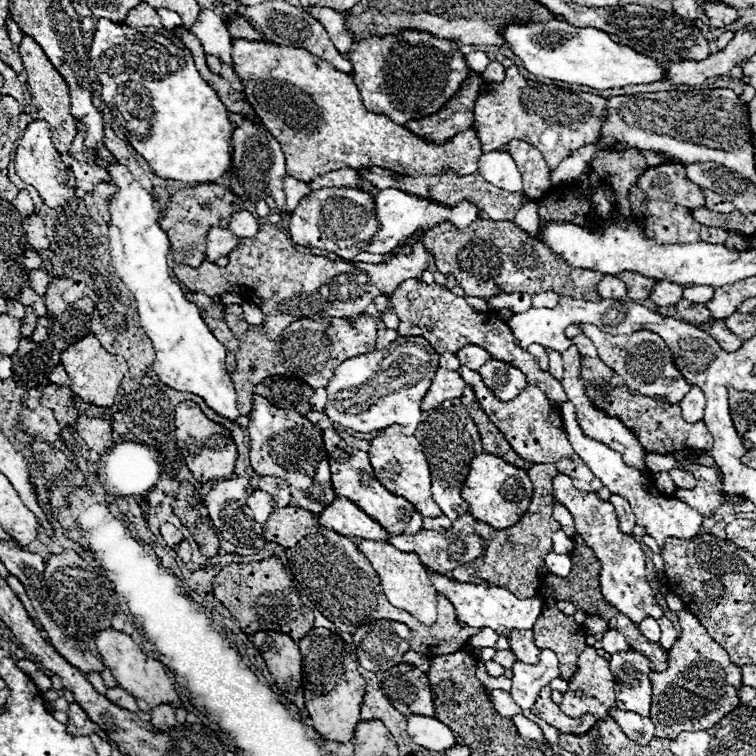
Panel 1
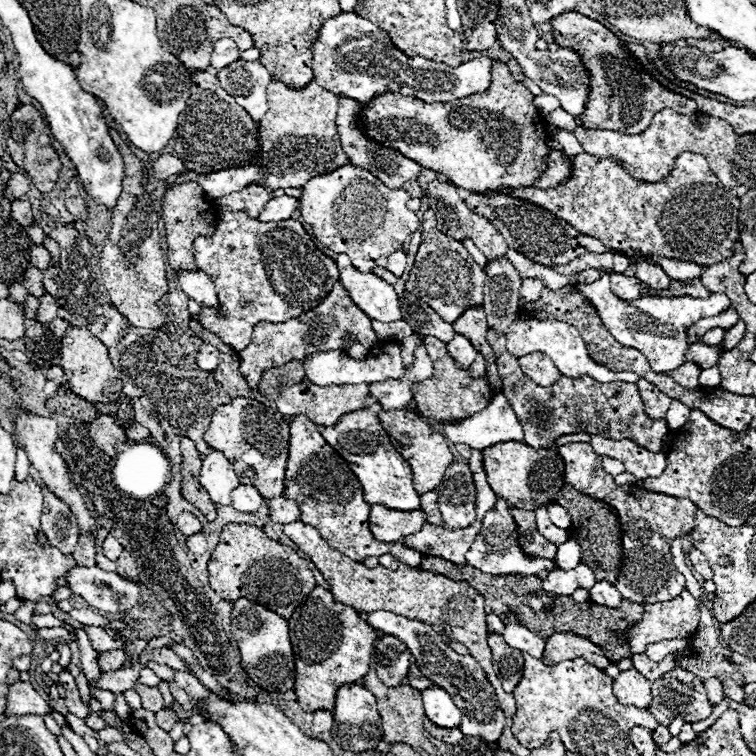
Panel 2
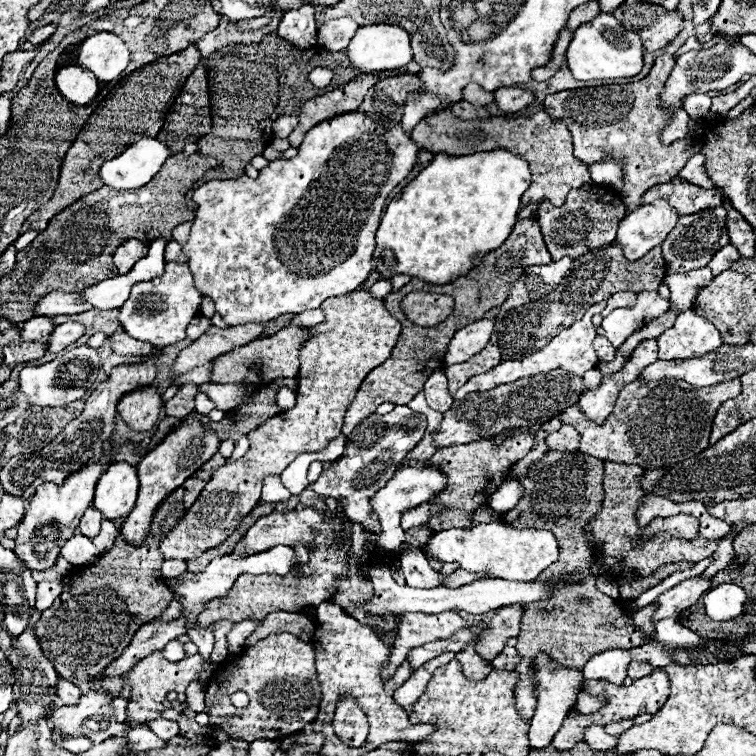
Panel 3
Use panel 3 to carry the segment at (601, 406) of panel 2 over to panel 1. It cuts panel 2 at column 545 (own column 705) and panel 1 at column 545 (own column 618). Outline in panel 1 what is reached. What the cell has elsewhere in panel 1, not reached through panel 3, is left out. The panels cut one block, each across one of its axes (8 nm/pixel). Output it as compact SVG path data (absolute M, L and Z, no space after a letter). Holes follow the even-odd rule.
M460 366L458 372L468 384L472 384L476 392L476 400L480 400L480 406L484 408L488 418L496 424L496 428L500 428L500 432L504 432L504 438L508 440L508 444L512 444L514 452L522 460L530 464L554 464L558 472L564 472L566 476L570 476L572 484L584 492L598 492L602 488L602 482L594 476L594 472L584 464L584 460L574 452L572 444L568 442L560 408L552 406L546 394L538 386L526 386L524 392L520 392L514 400L504 402L490 392L490 388L482 382L476 370Z

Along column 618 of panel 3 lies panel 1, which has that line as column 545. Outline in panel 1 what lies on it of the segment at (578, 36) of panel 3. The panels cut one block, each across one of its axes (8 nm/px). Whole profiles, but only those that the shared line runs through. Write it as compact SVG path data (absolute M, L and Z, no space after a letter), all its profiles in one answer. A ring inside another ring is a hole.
M546 20L528 26L508 26L504 28L504 40L508 48L518 54L522 66L542 78L590 86L596 90L624 88L632 84L652 84L660 82L666 76L666 66L648 58L642 52L636 52L630 46L616 44L606 32L596 28L578 28L564 20Z

